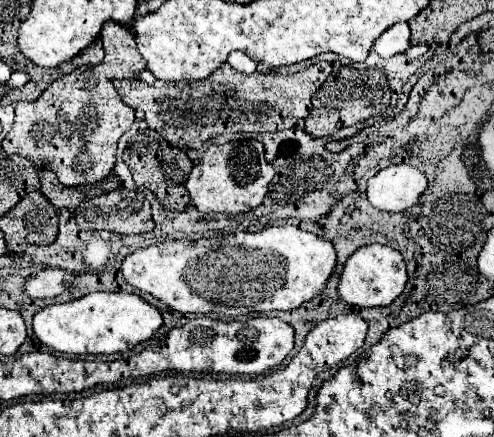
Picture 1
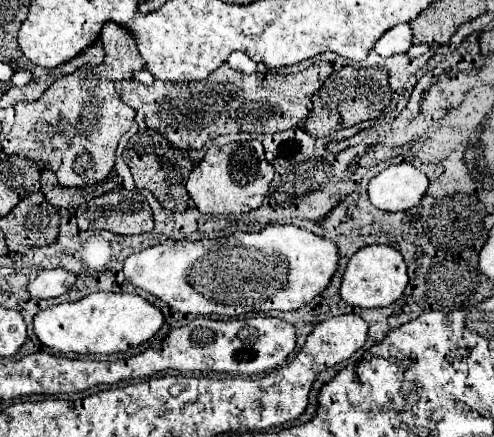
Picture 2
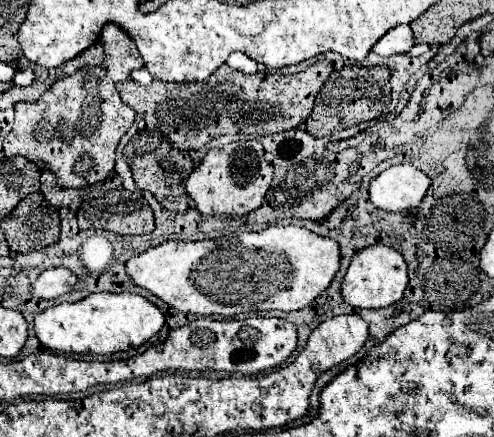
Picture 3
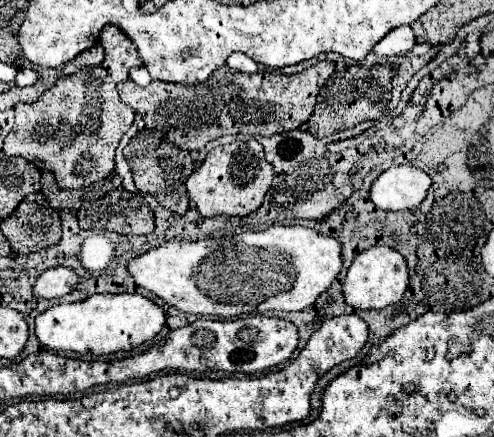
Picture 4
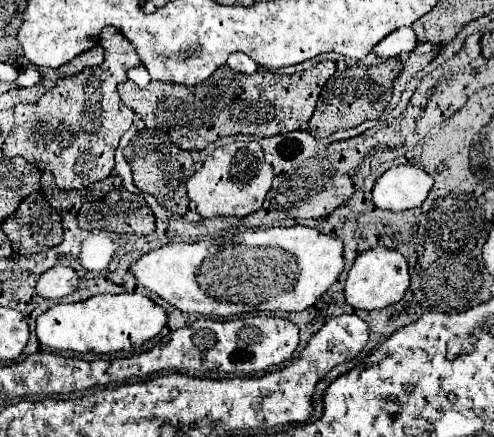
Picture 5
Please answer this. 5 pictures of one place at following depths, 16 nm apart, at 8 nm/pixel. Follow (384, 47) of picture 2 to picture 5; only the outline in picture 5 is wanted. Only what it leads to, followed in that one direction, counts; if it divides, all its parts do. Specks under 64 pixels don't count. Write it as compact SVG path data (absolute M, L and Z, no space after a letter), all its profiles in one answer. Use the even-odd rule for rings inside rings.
M408 26L408 28L398 28L396 32L390 32L388 38L380 40L380 44L376 44L376 48L372 52L380 58L392 58L392 56L412 52L414 46L416 46L416 34Z

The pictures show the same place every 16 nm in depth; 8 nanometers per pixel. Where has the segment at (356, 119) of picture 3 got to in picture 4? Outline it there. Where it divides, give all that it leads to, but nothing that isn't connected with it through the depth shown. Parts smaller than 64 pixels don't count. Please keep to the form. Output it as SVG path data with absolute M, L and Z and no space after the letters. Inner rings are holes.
M388 64L372 66L372 68L348 66L342 72L334 72L326 80L324 88L320 90L320 94L316 98L314 112L306 122L308 132L314 138L324 138L336 130L352 128L352 126L360 124L362 120L374 120L374 116L380 118L382 110L390 102L390 90L392 90L390 78L392 78L392 68Z

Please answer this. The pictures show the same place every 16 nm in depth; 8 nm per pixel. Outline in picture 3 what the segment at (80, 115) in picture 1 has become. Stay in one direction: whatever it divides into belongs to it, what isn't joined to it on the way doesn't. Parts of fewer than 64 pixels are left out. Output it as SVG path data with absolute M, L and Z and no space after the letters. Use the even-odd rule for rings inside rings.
M106 24L102 28L100 34L106 58L100 66L84 66L80 68L76 74L72 76L64 76L60 80L56 80L36 102L18 102L14 106L16 110L16 122L12 132L8 132L8 136L4 138L2 146L4 146L4 154L6 156L24 156L26 160L36 162L40 168L48 168L50 172L56 174L58 184L62 188L84 188L88 184L100 182L104 180L112 168L114 168L114 152L118 146L118 140L122 138L122 134L128 132L128 128L134 122L134 112L132 108L128 108L116 88L114 82L120 80L128 80L132 70L140 70L144 68L144 60L138 54L138 48L134 44L134 40L124 34L124 30L116 24Z

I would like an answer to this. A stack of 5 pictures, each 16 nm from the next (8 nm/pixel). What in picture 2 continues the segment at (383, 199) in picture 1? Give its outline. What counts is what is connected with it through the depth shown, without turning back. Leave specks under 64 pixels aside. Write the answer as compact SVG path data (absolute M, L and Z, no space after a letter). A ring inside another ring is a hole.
M392 164L368 182L370 202L386 212L404 212L420 202L428 178L412 164Z

